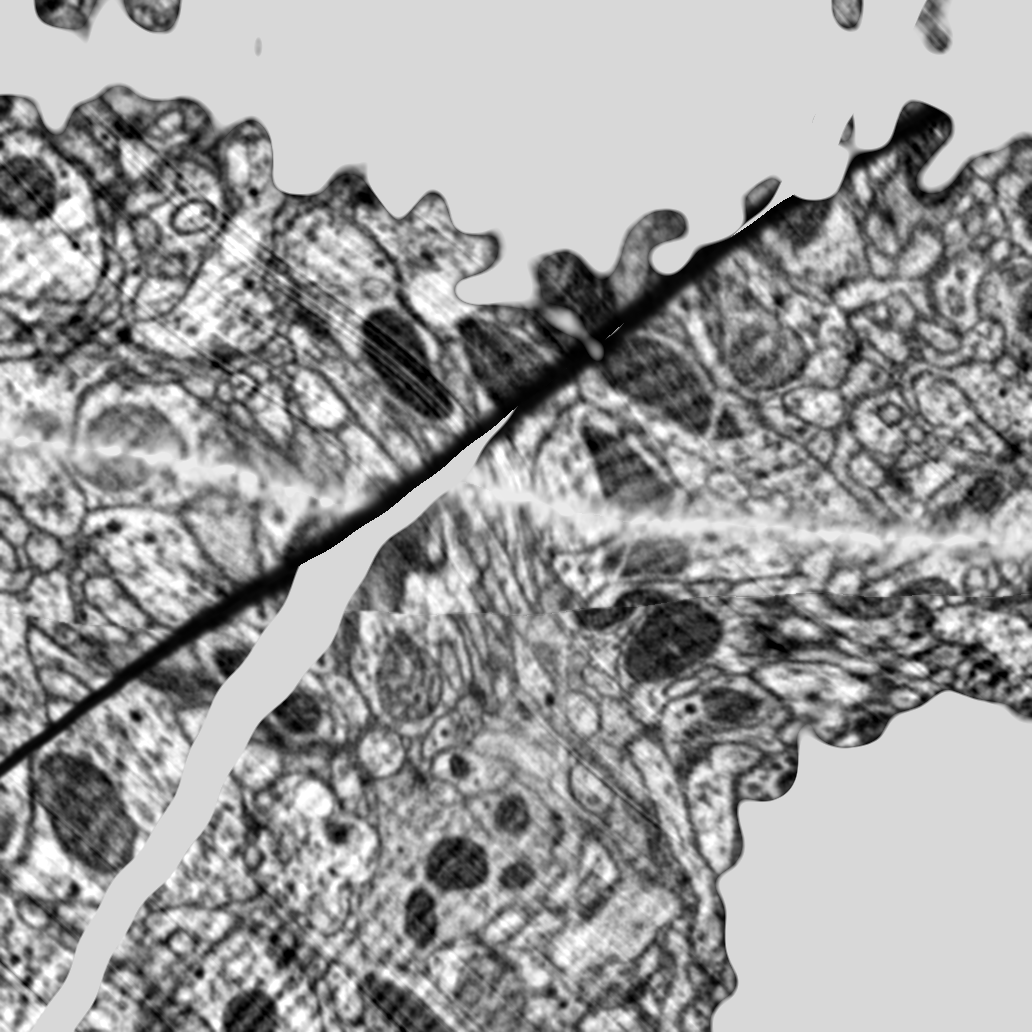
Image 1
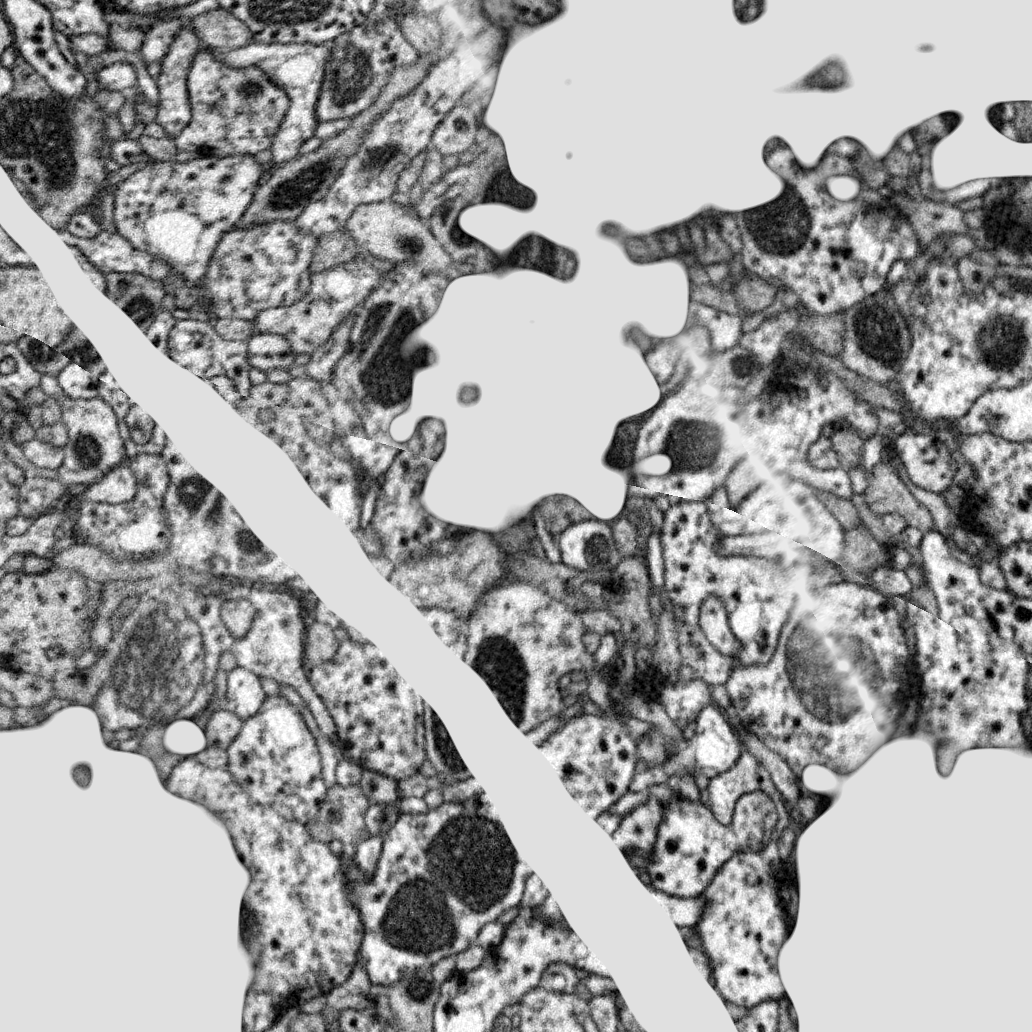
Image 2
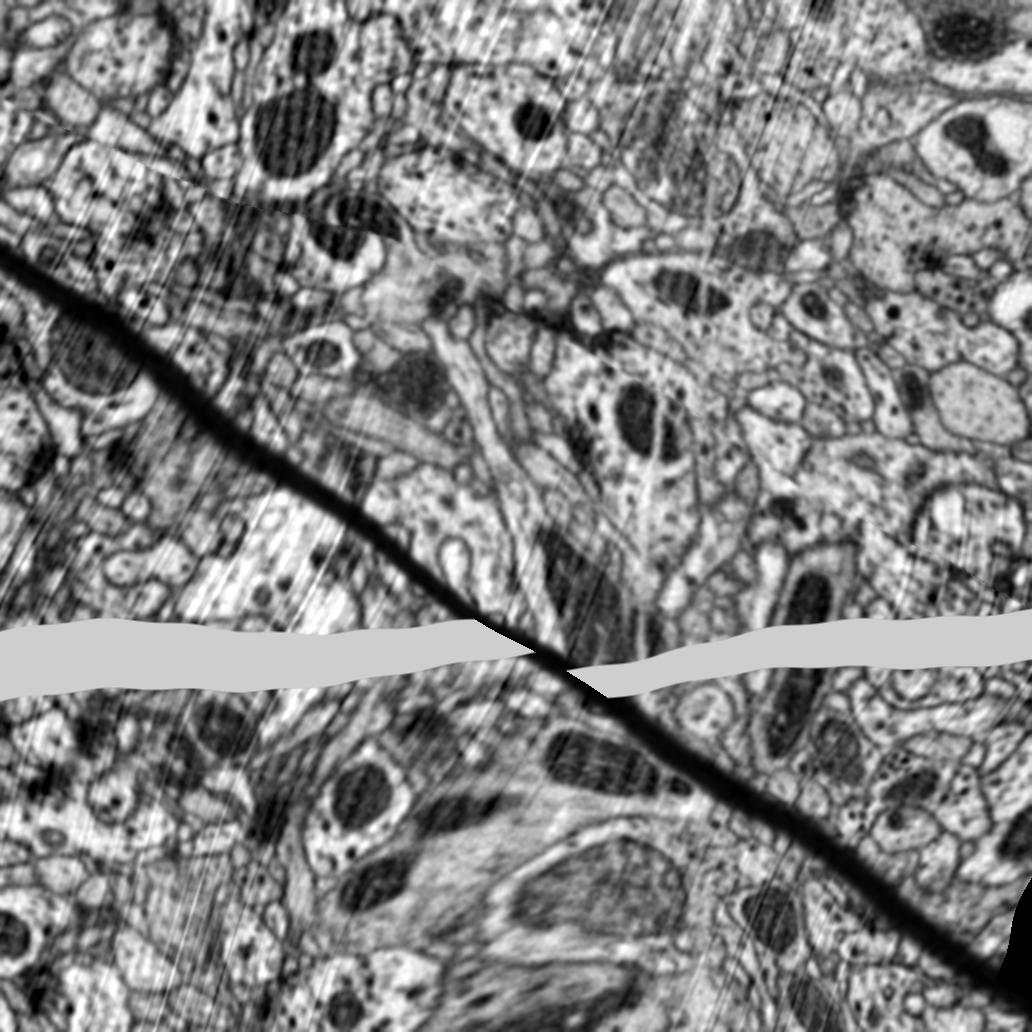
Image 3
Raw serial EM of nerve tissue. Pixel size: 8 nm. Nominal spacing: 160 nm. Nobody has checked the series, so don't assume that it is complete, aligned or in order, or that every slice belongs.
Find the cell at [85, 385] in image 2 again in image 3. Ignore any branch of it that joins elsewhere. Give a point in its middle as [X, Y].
[892, 417]

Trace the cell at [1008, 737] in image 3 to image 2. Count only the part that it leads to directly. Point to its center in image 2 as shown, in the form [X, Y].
[174, 114]

